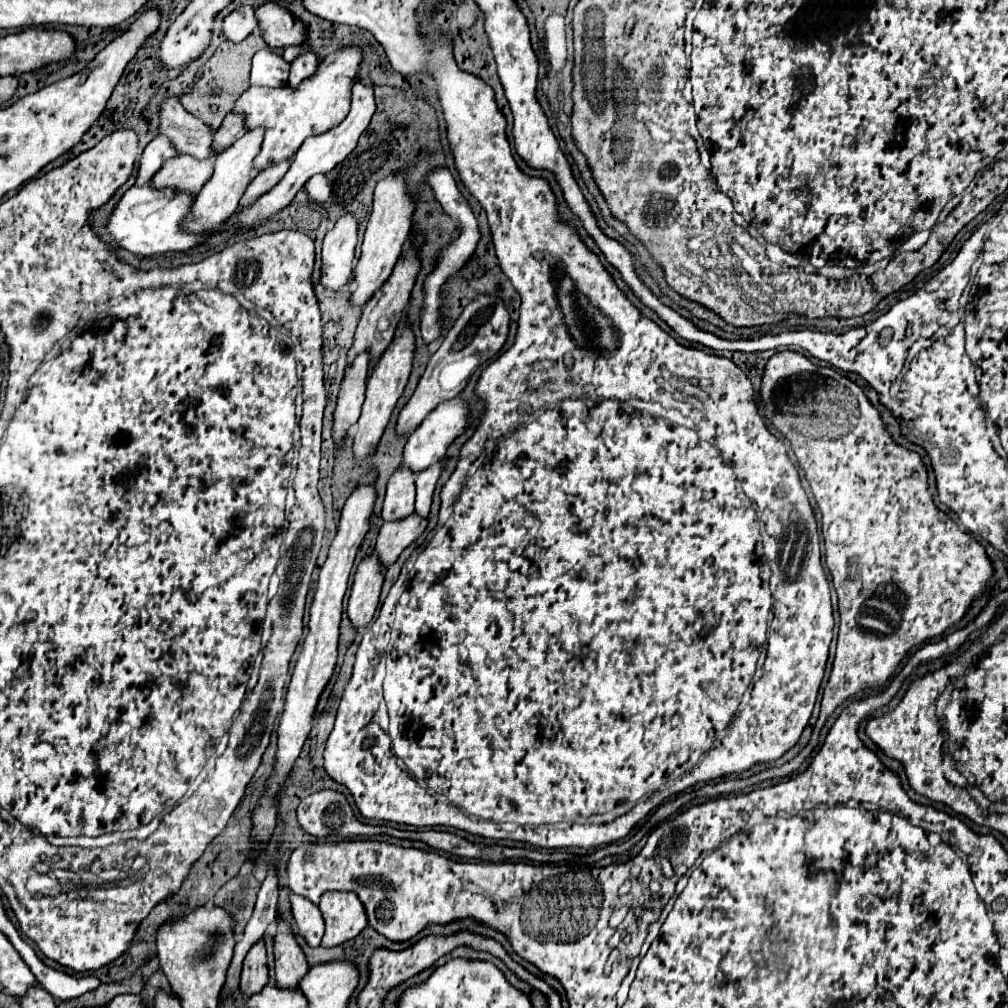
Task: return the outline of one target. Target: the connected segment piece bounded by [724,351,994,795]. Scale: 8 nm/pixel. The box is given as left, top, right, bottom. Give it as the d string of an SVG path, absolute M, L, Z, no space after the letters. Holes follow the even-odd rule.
M782 351L782 353L774 355L774 357L768 361L766 371L764 371L764 379L762 379L760 395L762 395L762 413L764 413L764 417L766 417L766 421L768 421L768 427L772 429L772 433L778 433L780 437L784 437L784 439L790 443L790 447L792 447L792 451L794 451L794 455L796 455L800 467L802 467L804 473L806 473L806 479L808 479L810 489L812 489L812 493L814 493L814 497L816 497L816 503L818 503L818 507L820 507L820 511L822 511L822 533L824 533L824 547L826 547L826 567L828 567L828 571L832 573L834 589L836 589L836 593L838 593L840 631L838 631L838 645L836 645L836 657L834 657L834 663L832 663L832 673L830 673L830 679L828 679L828 685L826 685L826 689L824 689L822 703L820 703L820 717L818 717L816 725L812 727L814 731L812 731L812 737L810 737L808 745L806 745L792 761L784 763L782 767L770 767L770 769L764 769L762 773L758 773L758 775L754 775L754 777L748 777L748 779L730 779L730 781L724 781L724 795L726 795L726 793L740 791L740 789L750 787L750 785L758 785L760 784L760 781L766 781L766 779L786 777L786 775L794 773L796 769L800 769L802 763L810 757L810 753L812 753L814 747L818 745L818 733L820 733L824 721L832 715L832 711L834 711L838 705L842 705L848 697L860 693L862 689L884 685L884 683L888 681L888 677L894 675L894 671L896 671L898 663L902 661L902 657L904 657L914 645L924 643L926 639L932 639L932 637L936 637L936 635L942 635L948 627L952 627L954 623L958 623L958 621L966 615L966 611L970 609L972 601L974 601L978 595L982 595L982 591L986 589L986 585L988 585L988 581L990 581L990 577L992 577L992 573L994 573L992 563L990 563L990 559L986 557L984 547L982 547L976 539L972 539L968 533L964 533L964 531L962 531L962 529L960 529L960 527L958 527L944 511L940 511L940 509L934 505L934 501L932 501L932 497L930 497L930 493L928 493L928 477L926 477L926 469L924 469L920 457L918 457L914 451L908 451L908 449L904 449L904 447L898 447L898 445L892 441L892 437L886 433L886 427L884 427L884 423L882 423L878 411L870 405L870 401L866 399L866 395L862 393L862 389L860 389L856 383L852 383L850 379L842 377L840 371L836 371L834 367L818 367L818 365L810 363L810 361L808 361L804 355L800 355L800 353L794 353L794 351ZM888 583L894 583L894 585L900 589L900 593L904 593L904 599L902 599L902 603L904 603L904 605L902 605L902 625L888 625L890 629L880 629L880 627L874 629L874 627L868 627L868 625L862 627L862 625L864 625L864 621L862 621L864 615L862 615L862 613L864 613L864 609L866 609L866 601L876 593L876 589L878 589L880 585L888 585Z

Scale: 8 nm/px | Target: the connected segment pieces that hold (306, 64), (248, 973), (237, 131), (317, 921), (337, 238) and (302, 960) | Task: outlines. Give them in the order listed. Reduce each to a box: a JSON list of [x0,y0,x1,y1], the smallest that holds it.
[[288,53,318,89],[240,941,268,999],[214,113,246,153],[290,893,324,947],[322,213,358,289],[274,919,308,987]]

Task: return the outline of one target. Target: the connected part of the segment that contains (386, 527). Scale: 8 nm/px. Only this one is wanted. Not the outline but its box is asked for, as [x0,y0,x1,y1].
[376,513,428,567]

